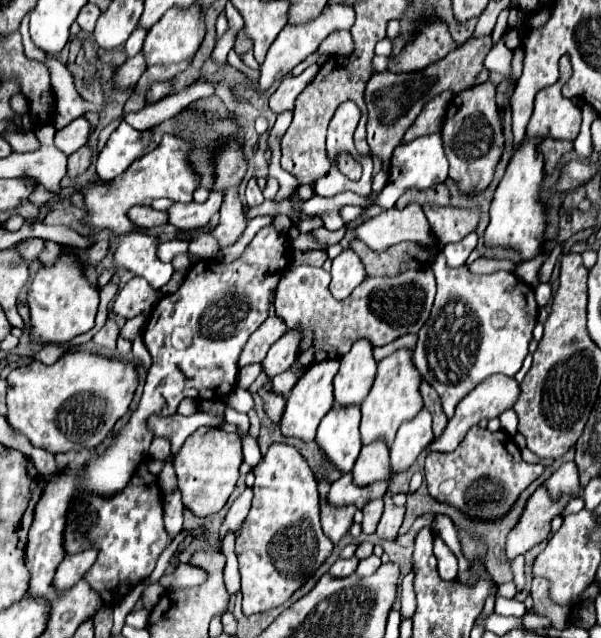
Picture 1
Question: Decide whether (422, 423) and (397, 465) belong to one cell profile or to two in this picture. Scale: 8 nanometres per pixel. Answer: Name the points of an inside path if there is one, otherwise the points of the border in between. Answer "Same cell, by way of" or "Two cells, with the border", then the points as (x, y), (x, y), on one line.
Same cell, by way of (412, 445)

